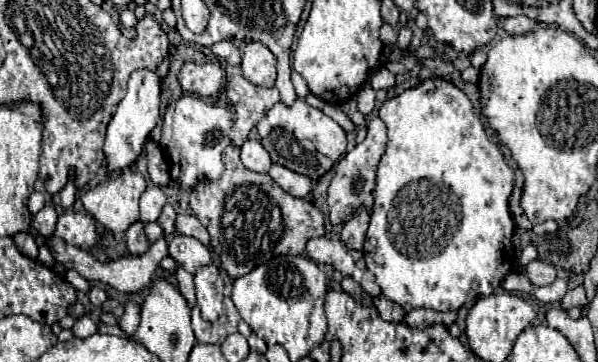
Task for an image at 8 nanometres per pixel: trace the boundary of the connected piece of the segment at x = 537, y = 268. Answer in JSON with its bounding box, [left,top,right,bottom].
[527,260,557,286]

